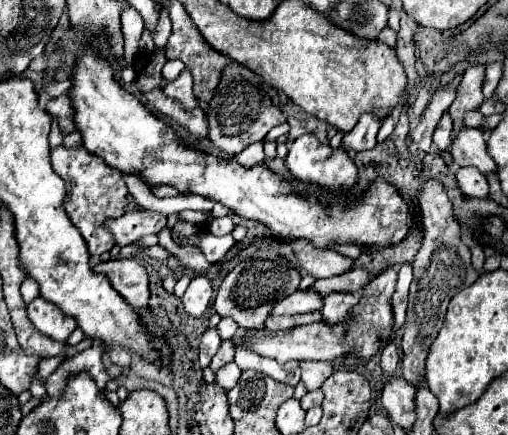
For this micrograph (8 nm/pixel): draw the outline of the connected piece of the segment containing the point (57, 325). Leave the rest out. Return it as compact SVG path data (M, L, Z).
M43 297L33 299L27 305L27 313L29 319L33 321L35 329L41 331L43 335L51 337L53 341L67 341L67 337L75 331L77 323L73 317L65 315L59 307L55 307L55 303L45 301Z

